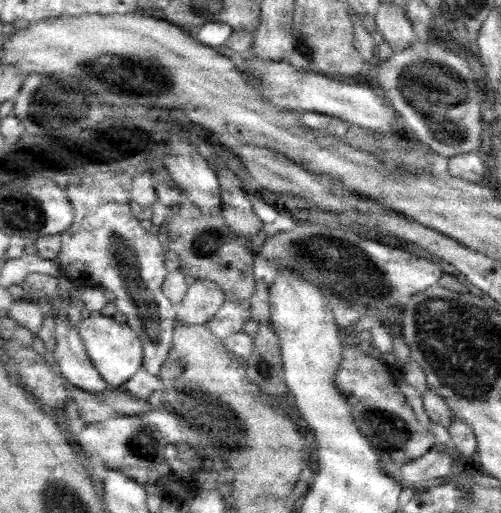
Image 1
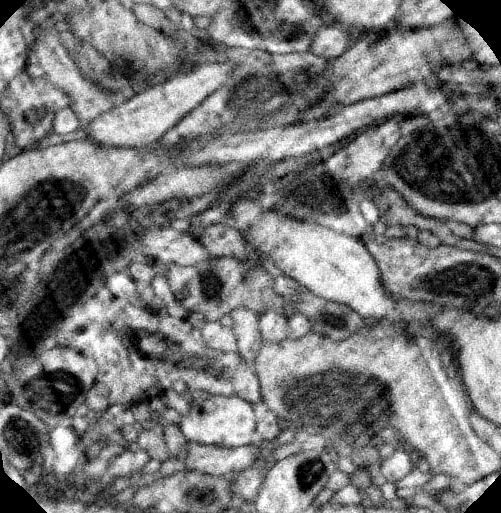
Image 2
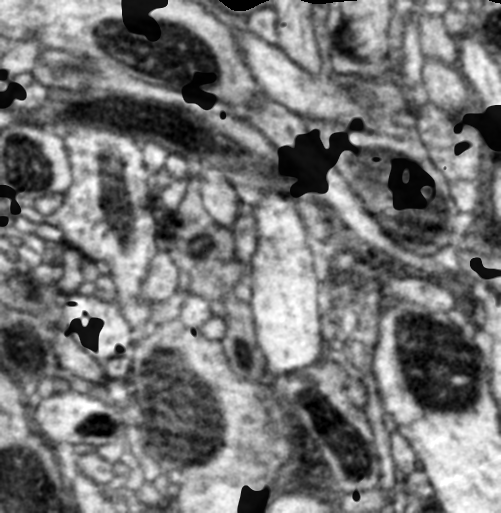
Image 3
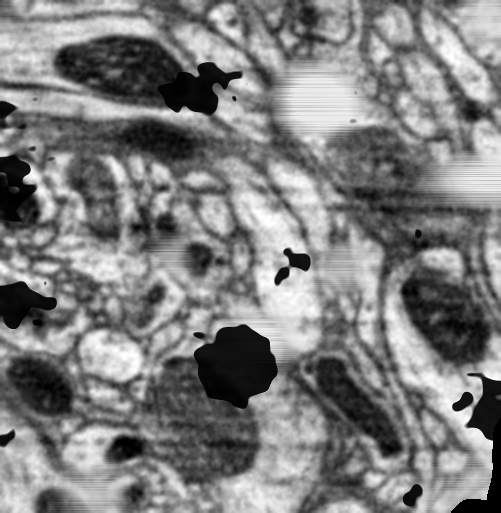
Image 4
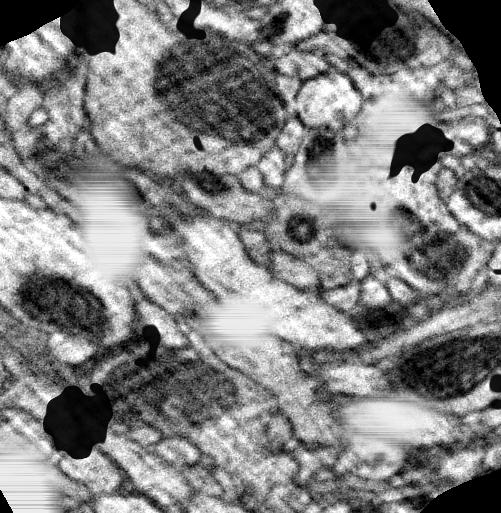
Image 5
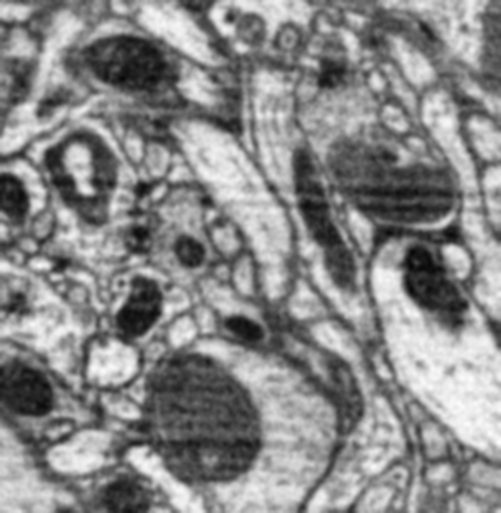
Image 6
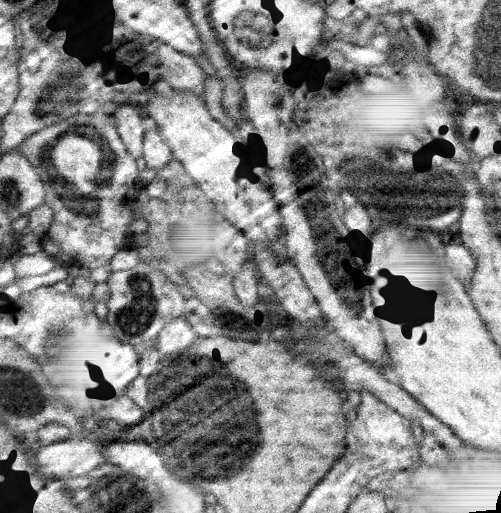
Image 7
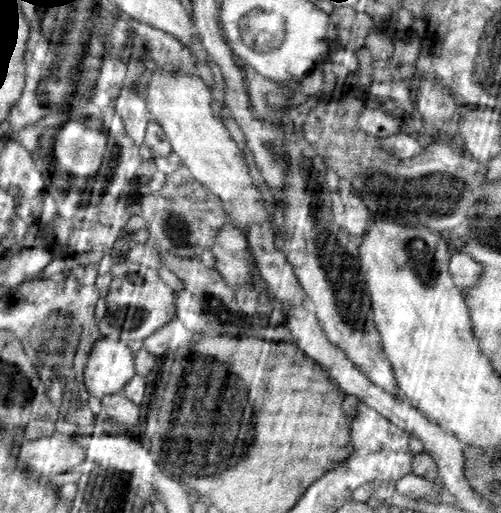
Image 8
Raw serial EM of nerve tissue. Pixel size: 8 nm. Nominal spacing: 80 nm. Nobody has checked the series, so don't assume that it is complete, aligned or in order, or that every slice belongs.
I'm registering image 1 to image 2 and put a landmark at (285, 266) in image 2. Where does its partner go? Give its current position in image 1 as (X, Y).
(268, 288)

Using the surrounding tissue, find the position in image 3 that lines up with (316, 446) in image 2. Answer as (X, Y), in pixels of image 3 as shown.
(130, 416)

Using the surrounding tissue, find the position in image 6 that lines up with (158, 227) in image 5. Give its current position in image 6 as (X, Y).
(318, 326)

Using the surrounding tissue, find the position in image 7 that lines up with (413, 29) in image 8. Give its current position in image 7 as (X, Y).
(406, 24)

